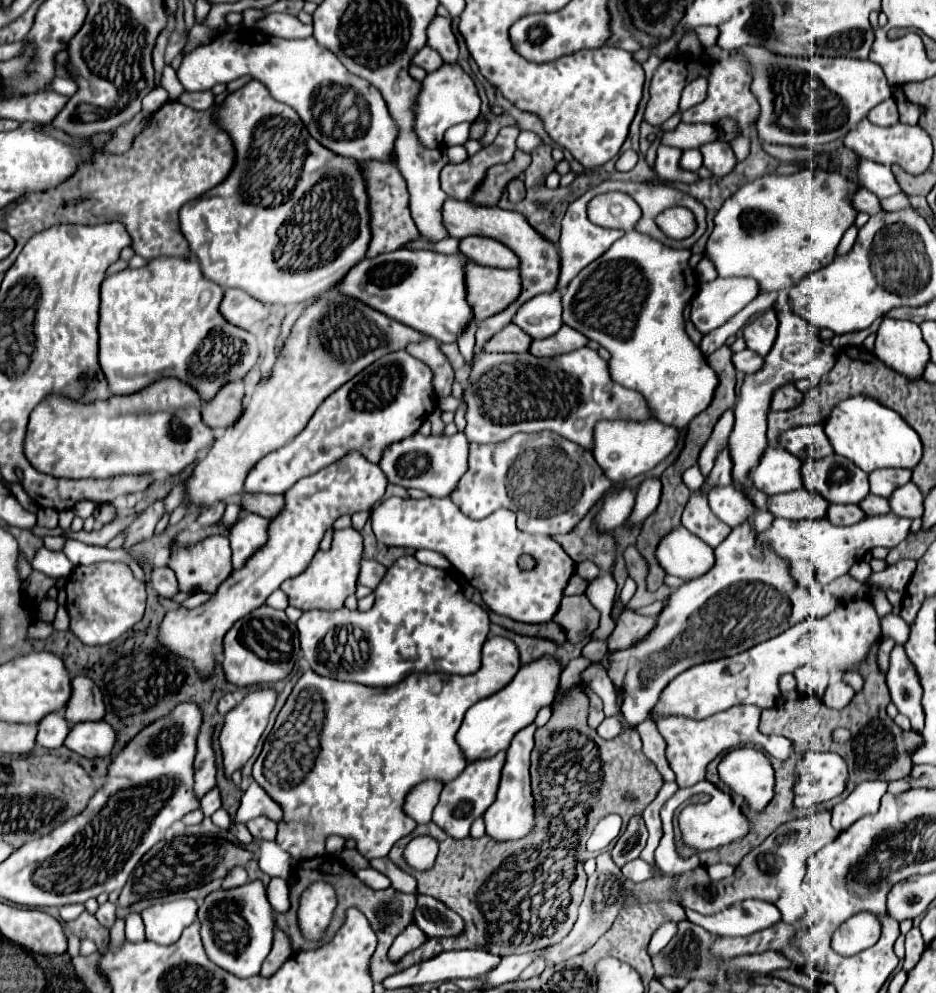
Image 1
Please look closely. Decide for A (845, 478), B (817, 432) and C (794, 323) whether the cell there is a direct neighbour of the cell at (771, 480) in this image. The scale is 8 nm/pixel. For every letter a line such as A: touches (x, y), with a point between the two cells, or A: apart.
A: touches (800, 474)
B: touches (791, 453)
C: touches (755, 467)

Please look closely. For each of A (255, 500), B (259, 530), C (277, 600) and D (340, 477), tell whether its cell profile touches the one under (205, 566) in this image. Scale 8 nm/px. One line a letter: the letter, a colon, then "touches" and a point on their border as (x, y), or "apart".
A: apart
B: touches (231, 553)
C: apart
D: touches (223, 581)

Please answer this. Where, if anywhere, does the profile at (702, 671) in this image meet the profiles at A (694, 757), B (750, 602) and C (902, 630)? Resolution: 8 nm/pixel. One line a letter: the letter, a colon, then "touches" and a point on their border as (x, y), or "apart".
A: touches (709, 715)
B: touches (738, 654)
C: touches (880, 627)

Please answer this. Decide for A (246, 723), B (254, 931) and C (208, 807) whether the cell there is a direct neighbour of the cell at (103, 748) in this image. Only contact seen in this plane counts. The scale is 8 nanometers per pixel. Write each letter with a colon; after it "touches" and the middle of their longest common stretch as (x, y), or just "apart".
A: apart
B: apart
C: apart

